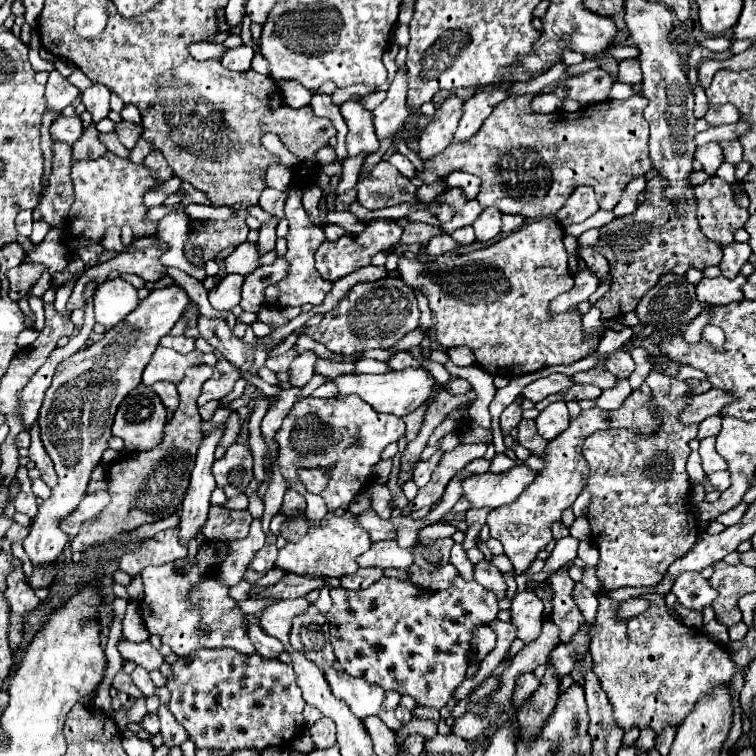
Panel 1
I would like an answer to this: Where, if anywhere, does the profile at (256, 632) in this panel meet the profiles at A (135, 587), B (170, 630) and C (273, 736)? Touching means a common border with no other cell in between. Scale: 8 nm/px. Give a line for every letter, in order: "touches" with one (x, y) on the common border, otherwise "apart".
A: apart
B: touches (251, 639)
C: touches (266, 658)

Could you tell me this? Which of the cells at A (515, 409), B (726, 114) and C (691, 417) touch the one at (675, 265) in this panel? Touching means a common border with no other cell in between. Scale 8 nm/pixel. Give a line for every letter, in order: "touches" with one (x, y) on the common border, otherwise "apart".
A: apart
B: apart
C: apart

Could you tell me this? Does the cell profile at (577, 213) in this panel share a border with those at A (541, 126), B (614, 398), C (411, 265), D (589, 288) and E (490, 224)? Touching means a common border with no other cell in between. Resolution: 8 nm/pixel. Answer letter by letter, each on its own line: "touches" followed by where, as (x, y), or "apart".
A: touches (573, 191)
B: apart
C: touches (559, 221)
D: apart
E: apart

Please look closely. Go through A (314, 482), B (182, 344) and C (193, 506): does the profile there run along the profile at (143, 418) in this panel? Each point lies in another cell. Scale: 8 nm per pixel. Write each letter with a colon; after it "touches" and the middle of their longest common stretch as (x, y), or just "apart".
A: apart
B: apart
C: apart

